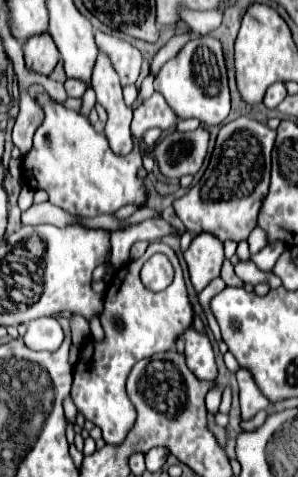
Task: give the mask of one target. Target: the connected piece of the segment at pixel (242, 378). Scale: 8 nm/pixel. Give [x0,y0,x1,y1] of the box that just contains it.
[237,368,269,420]

